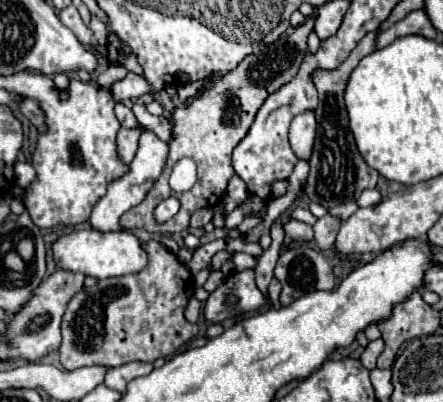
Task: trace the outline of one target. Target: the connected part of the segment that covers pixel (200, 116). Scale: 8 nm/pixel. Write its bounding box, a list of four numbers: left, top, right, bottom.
[121,17,315,233]

